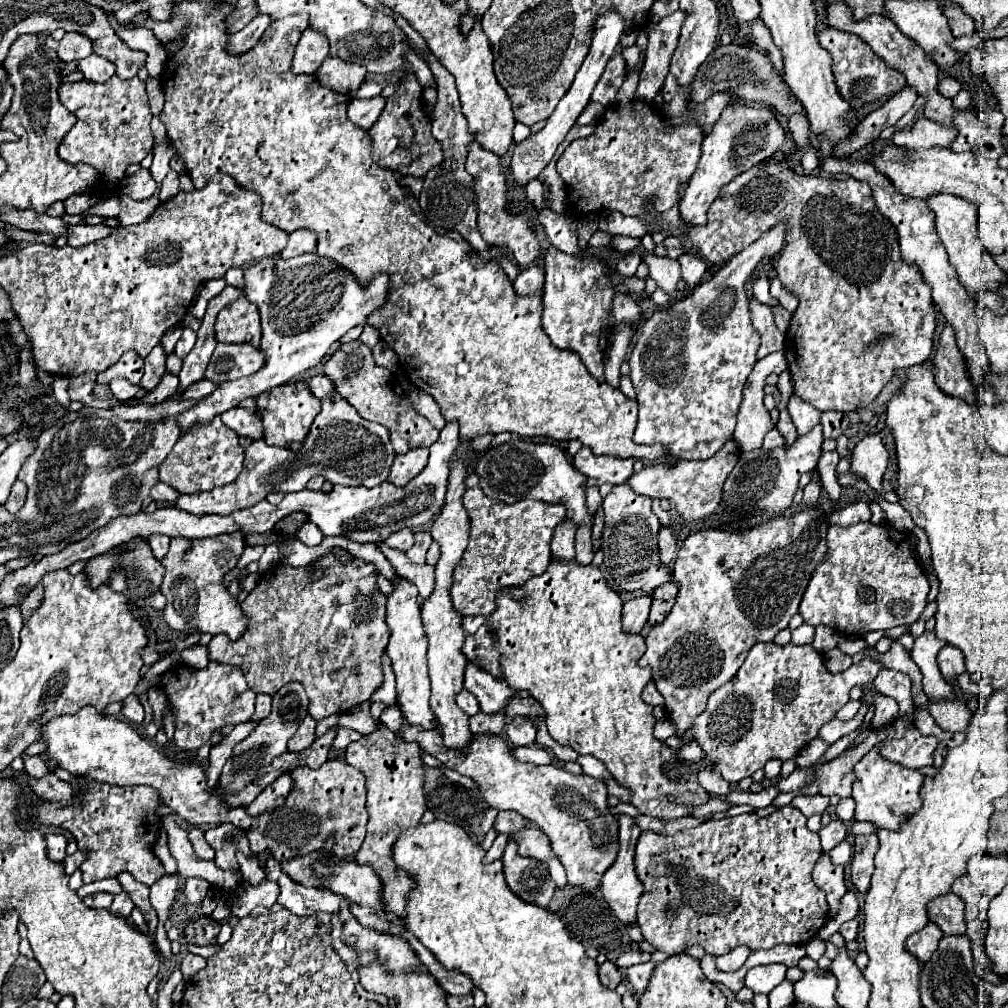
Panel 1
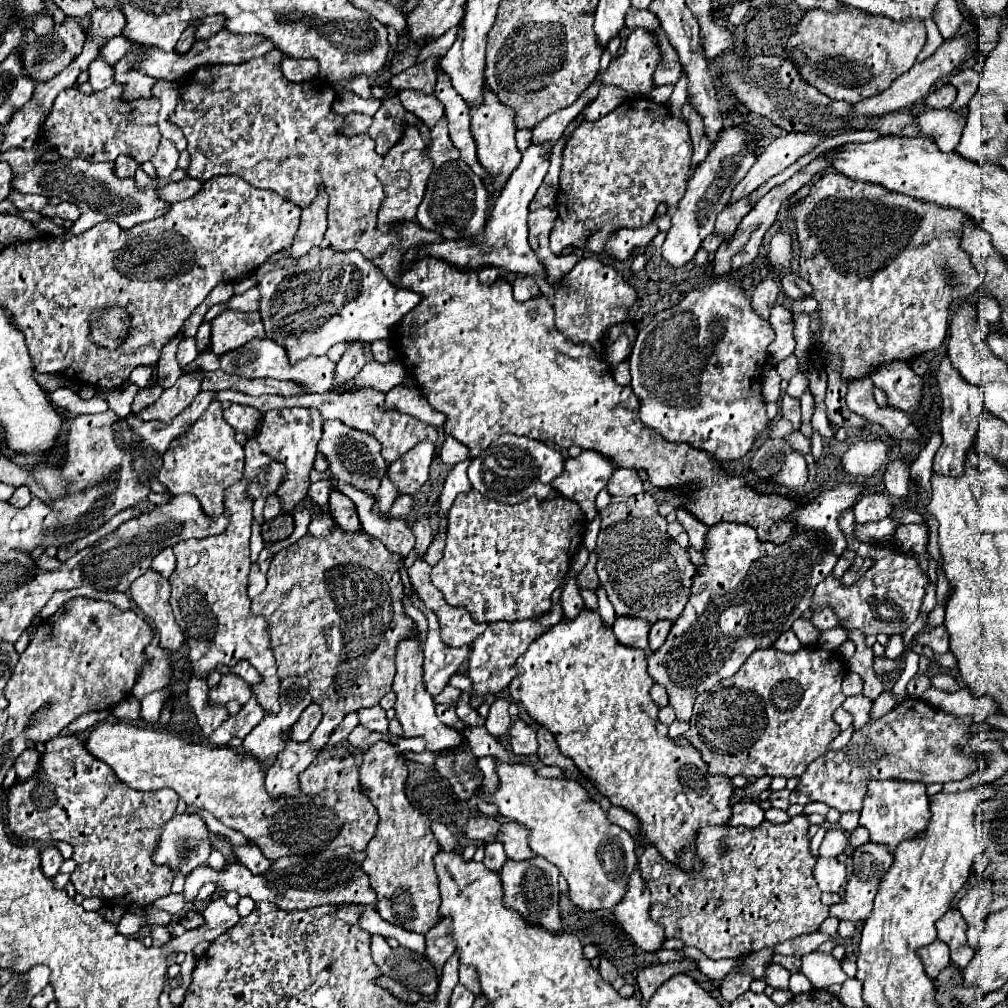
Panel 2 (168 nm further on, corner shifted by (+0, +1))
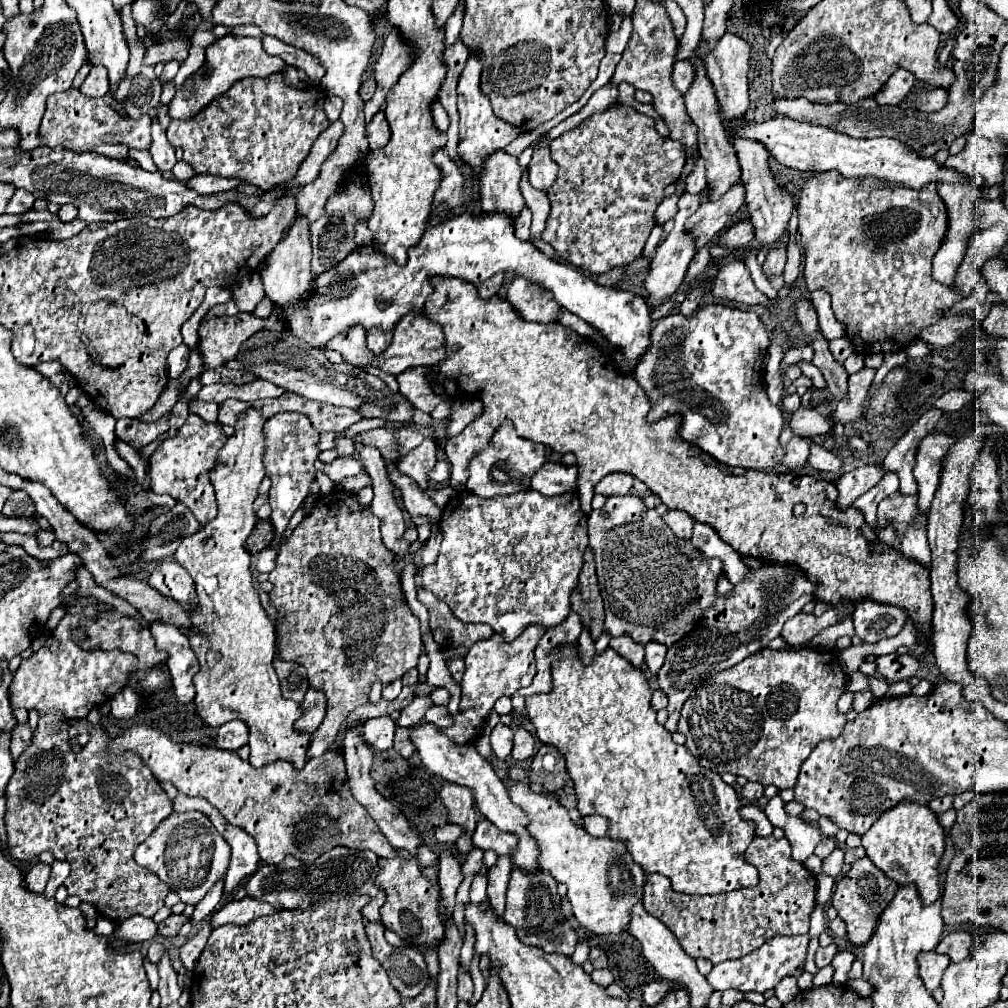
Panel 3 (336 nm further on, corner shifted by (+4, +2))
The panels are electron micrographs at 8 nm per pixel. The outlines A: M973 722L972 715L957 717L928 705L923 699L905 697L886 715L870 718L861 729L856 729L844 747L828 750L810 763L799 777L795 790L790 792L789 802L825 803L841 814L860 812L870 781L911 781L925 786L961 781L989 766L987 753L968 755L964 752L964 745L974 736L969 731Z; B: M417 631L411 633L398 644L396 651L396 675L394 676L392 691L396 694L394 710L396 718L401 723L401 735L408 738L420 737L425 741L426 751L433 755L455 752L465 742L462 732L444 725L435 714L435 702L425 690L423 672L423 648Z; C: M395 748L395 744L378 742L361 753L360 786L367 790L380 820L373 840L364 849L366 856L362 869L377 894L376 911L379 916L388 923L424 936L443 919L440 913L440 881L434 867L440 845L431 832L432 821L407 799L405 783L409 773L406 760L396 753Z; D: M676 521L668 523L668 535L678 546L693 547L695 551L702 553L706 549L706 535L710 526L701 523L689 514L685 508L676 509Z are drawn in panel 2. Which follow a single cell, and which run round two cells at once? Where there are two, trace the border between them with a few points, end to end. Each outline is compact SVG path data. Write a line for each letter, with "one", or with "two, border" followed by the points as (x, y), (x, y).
A: one
B: one
C: one
D: two, border (677, 520), (684, 528), (690, 546)

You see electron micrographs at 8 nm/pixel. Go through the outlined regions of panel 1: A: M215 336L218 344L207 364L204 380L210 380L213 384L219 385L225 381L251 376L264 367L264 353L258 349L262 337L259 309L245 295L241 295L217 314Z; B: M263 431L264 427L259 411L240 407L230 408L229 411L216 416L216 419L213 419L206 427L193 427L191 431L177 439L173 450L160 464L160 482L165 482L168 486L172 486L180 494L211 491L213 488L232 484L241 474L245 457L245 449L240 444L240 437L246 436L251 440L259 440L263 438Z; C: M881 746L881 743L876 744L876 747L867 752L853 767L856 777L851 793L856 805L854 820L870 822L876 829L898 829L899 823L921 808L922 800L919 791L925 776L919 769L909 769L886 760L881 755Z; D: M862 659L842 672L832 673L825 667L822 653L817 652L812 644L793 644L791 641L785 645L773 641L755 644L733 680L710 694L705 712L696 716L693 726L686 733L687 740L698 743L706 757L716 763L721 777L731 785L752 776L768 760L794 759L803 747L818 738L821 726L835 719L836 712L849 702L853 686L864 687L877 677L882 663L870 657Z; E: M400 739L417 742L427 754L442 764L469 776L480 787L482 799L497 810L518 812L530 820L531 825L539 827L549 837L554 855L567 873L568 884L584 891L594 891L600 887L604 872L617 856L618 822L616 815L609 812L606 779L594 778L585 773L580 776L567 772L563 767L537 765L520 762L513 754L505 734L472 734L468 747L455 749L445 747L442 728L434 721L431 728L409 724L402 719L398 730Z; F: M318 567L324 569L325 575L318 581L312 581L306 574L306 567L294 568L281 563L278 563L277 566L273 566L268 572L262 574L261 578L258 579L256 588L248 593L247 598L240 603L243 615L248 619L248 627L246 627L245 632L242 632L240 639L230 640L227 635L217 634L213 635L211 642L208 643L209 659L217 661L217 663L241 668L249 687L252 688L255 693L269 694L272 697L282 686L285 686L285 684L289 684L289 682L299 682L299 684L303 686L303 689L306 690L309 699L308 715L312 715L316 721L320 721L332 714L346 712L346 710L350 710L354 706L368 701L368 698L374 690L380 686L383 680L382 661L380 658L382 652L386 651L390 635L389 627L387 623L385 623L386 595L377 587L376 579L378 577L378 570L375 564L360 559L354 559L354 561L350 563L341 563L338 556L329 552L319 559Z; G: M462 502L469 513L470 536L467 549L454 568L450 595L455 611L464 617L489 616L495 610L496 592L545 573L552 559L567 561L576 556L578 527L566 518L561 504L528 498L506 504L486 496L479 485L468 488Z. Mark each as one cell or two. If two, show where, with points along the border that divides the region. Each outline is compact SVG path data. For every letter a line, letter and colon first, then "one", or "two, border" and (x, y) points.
A: two, border (218, 343), (249, 342), (257, 348)
B: two, border (220, 416), (220, 419), (240, 436)
C: one
D: one
E: one
F: one
G: two, border (566, 518), (562, 519), (552, 530), (549, 542), (552, 558)

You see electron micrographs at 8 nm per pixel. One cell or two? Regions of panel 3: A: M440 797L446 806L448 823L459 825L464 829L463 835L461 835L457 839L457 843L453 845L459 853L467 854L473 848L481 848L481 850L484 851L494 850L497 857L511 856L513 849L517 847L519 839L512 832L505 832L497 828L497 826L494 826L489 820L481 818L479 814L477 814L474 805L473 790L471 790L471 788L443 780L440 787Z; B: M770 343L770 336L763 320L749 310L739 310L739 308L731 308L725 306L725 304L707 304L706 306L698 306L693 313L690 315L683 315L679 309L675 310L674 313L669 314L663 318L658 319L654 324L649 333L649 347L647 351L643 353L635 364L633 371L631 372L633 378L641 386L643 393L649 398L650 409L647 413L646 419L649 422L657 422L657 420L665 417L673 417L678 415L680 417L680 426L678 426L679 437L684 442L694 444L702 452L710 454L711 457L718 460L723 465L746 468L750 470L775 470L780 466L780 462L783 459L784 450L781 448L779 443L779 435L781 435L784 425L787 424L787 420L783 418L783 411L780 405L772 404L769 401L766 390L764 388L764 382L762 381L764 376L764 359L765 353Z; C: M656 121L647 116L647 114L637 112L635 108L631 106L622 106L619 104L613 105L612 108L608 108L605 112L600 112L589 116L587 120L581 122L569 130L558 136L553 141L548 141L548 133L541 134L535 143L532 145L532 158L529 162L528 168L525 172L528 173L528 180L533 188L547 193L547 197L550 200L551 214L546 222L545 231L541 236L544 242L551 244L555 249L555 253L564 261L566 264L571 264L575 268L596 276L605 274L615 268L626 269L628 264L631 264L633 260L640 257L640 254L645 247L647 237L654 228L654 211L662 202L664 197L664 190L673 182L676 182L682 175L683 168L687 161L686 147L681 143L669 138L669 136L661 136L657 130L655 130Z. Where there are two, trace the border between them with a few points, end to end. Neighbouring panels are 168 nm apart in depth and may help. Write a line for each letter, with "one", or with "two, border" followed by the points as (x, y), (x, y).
A: two, border (479, 816), (471, 835), (471, 843), (474, 847)
B: one
C: two, border (550, 141), (550, 156), (556, 164), (557, 170), (554, 182), (546, 192)

